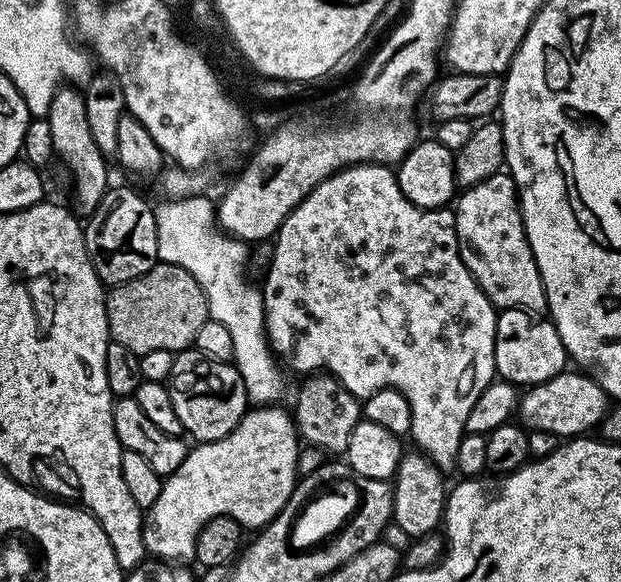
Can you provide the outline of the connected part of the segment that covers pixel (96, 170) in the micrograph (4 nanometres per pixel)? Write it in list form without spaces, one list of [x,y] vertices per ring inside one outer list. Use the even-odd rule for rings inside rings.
[[[62,87],[55,91],[51,99],[49,116],[51,123],[51,140],[55,143],[54,154],[69,168],[73,176],[73,205],[82,218],[88,219],[99,207],[99,199],[111,188],[109,181],[109,165],[106,155],[95,145],[94,136],[91,135],[90,124],[87,123],[87,103],[85,94],[77,87]]]

